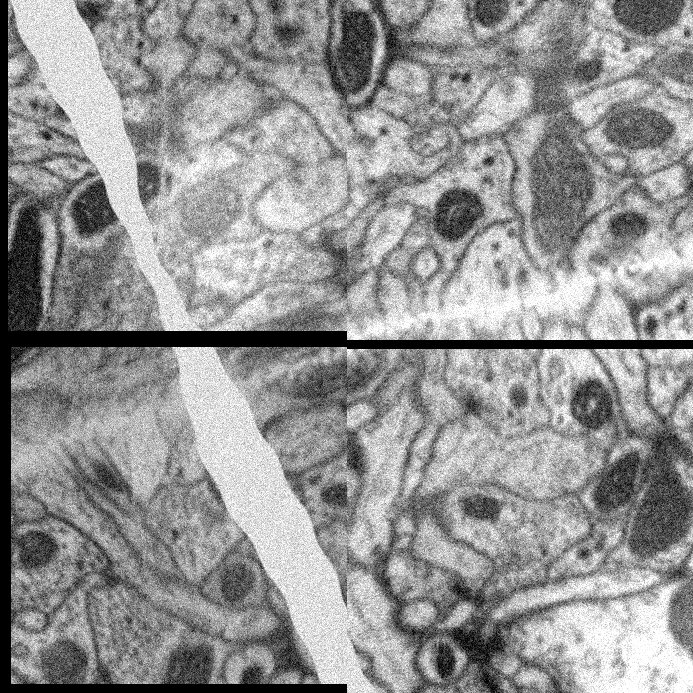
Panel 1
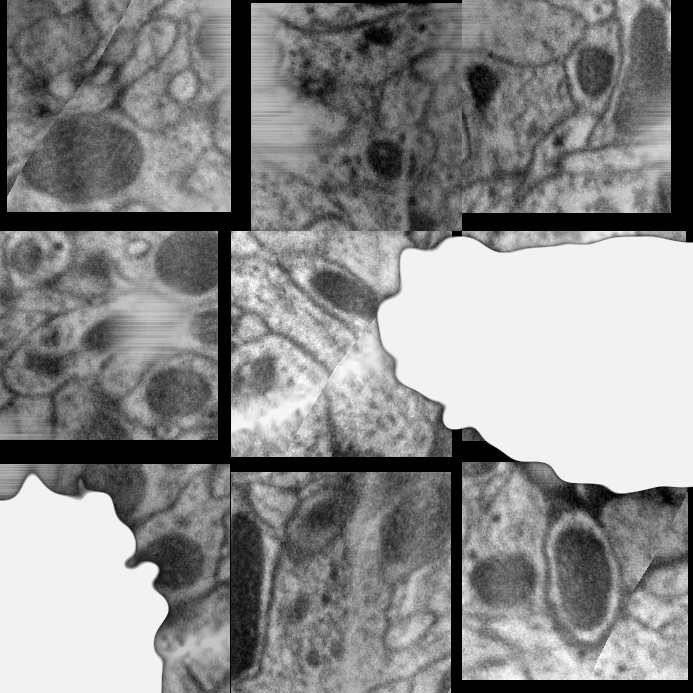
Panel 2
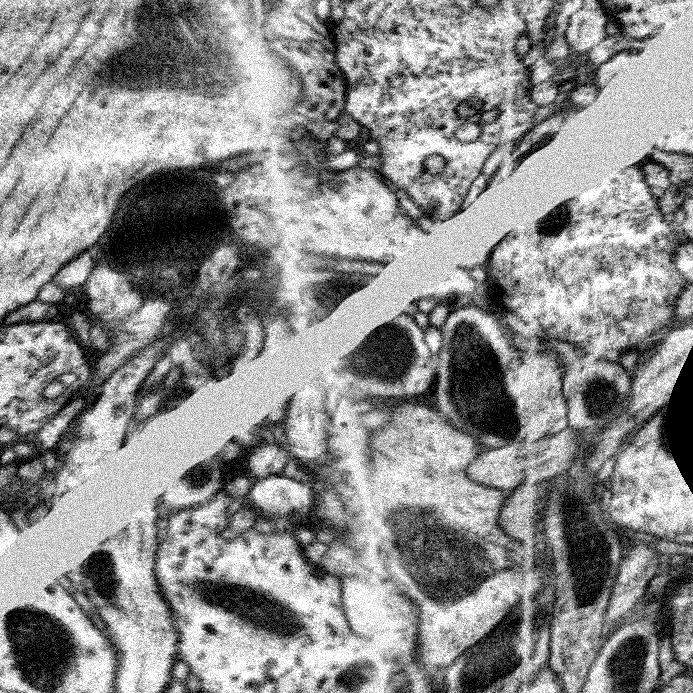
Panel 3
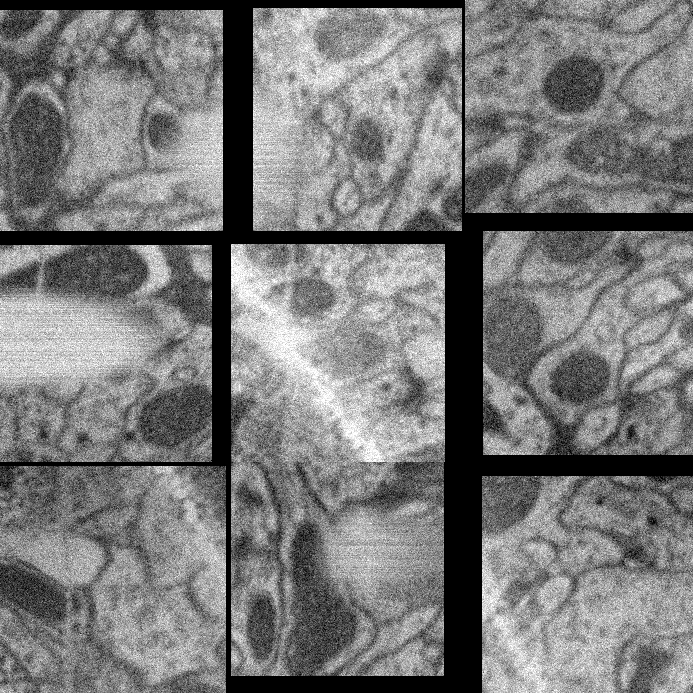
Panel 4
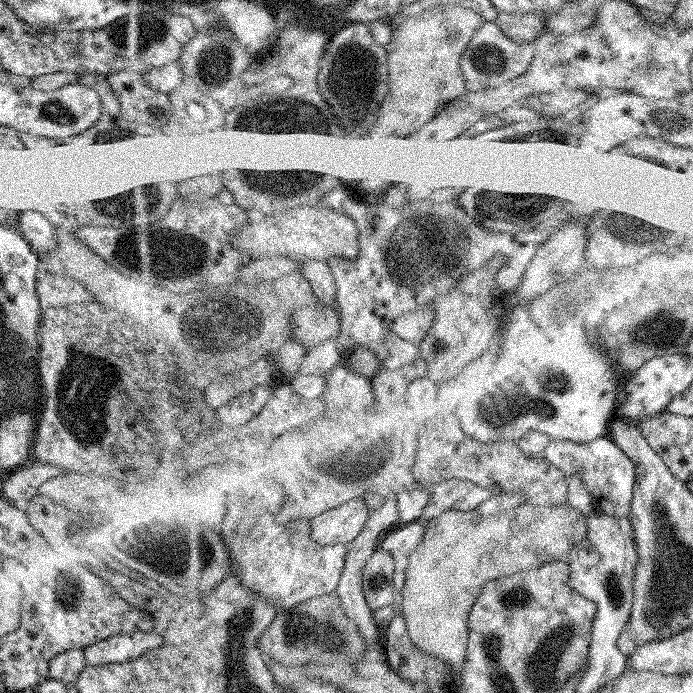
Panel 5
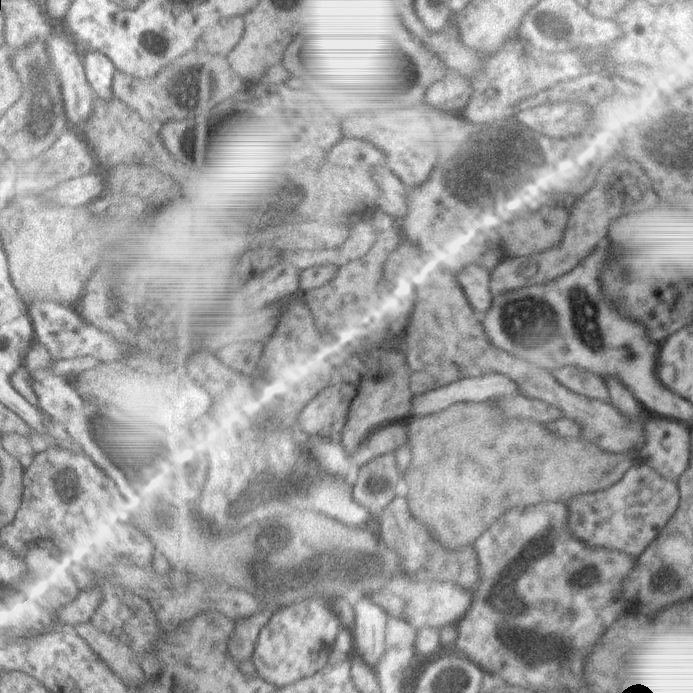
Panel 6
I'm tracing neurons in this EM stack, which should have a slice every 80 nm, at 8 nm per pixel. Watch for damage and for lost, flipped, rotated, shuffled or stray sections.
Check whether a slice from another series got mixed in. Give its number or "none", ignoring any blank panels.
3

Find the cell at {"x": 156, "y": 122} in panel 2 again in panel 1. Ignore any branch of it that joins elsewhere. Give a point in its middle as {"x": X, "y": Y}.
{"x": 384, "y": 442}

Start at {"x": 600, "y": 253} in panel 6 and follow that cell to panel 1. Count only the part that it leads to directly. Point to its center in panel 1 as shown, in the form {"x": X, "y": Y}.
{"x": 500, "y": 279}

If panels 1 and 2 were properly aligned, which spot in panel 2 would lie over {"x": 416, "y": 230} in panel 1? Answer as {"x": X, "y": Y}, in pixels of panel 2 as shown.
{"x": 176, "y": 48}

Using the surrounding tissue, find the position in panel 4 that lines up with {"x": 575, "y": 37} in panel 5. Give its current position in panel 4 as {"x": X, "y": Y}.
{"x": 495, "y": 62}

